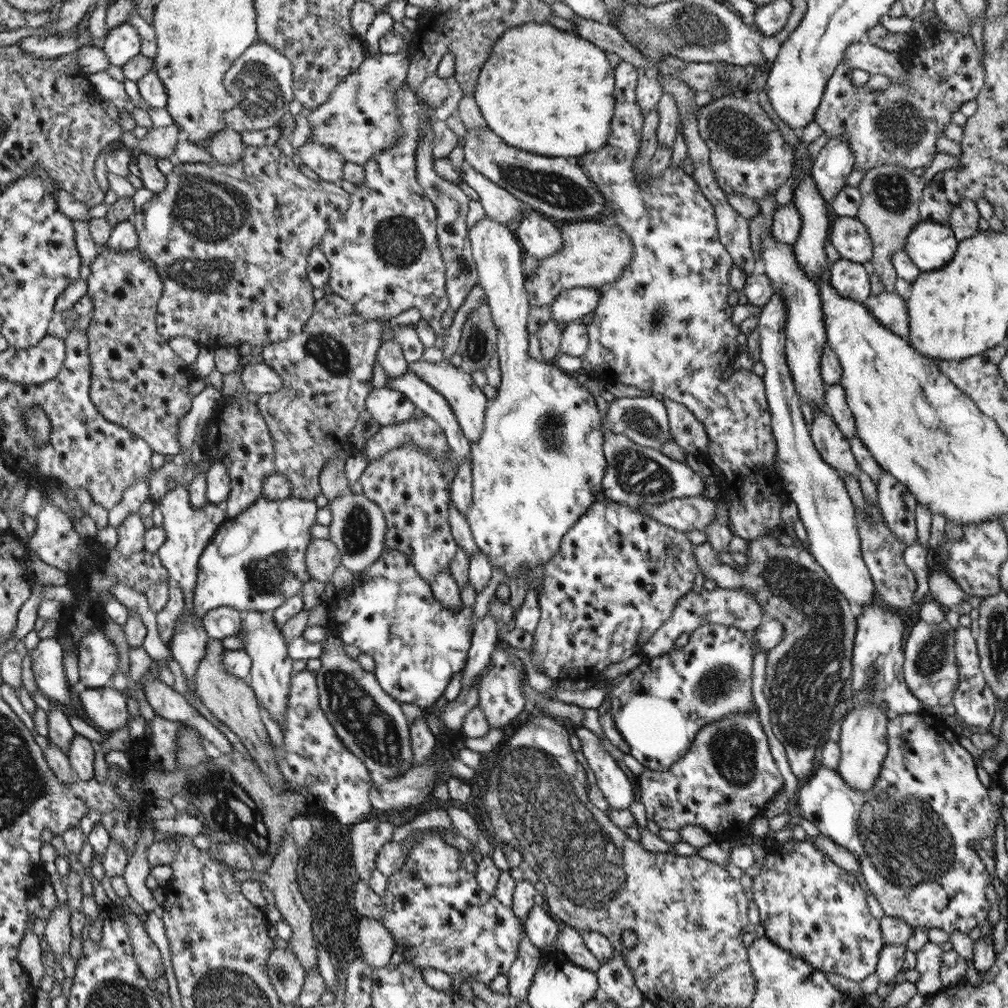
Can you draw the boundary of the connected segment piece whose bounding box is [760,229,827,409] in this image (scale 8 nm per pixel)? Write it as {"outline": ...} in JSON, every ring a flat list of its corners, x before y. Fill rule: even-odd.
{"outline":[[770,229,770,235,764,237,762,239,761,244,761,255,760,257,764,259,764,262,766,262,765,266,765,275,768,276,768,278,773,282,774,287,778,292,783,296,783,299,785,300,785,307,786,307,786,359,788,360,788,368,790,369,790,375,792,375,792,381,794,381,794,389,796,389,796,393,800,395,801,400,808,401,808,404,812,406,812,404,815,404,818,408,824,408,825,409,825,398,824,398,824,390,826,388,826,385,824,384,824,380,822,380,822,376,820,376,821,372,821,360,822,353,824,353,824,348,827,346,826,342,826,328,824,326,824,314,823,314,823,308,821,307,821,296,819,293,819,285,814,280,810,280,805,274,804,271,801,269,801,266,797,263,797,260,795,259,795,254,793,253,793,248,791,247,792,244,786,244,785,242,779,242,779,240,775,240,773,236,771,236,771,229]]}

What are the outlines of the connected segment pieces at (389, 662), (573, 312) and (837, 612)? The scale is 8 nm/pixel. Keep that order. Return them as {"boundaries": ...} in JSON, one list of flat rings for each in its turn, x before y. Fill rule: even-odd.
{"boundaries":[[[386,548,376,559,376,562,363,571,362,577,360,577,360,583,356,583,356,587,354,587,350,596,346,597,346,600,343,600,342,603,332,605,330,617,338,624,338,634,340,634,340,640,343,640,344,644,352,644,352,646,359,648,361,653,372,656,376,665,374,670,375,676,389,694,395,697,399,702,413,704,425,711,429,711,438,698,444,694,444,690,446,690,446,686,448,686,452,675,456,674,456,672,460,672,460,670,466,666,467,654,471,648,471,640,474,638,473,630,475,624,472,623,472,625,470,625,474,606,465,608,464,604,462,604,460,605,461,610,451,610,447,608,448,606,444,606,443,602,440,602,439,598,435,597,431,585,419,575,415,565,412,565,408,560,410,560,410,557,408,557,406,553]],[[576,287,562,291,550,304,552,321,572,323,595,311,603,298,601,288]],[[770,531,768,534,761,536,758,540,749,541,750,549,746,552,751,560,748,564,745,564,745,571,736,571,734,567,721,563,716,558,716,552,712,550,710,543,708,541,699,544,694,547,694,558,696,559,697,565,701,568,703,576,706,579,714,580,718,587,726,590,744,590,748,592,754,600,761,606,762,612,764,612,765,618,772,618,779,620,784,627,784,634,780,644,776,645,776,648,768,651,766,659,766,669,765,669,765,685,763,686,764,698,768,702,768,708,770,708,770,722,772,727,772,732,775,736,782,742,784,750,786,750,786,758,788,758,788,764,790,765,790,770,792,774,796,776,798,780,805,780,814,771,814,754,816,750,820,749,818,744,822,740,827,728,830,714,833,711,834,706,836,706,837,699,839,698,839,692,845,686,844,682,851,678,852,672,852,655,853,655,853,642,854,635,856,632,856,616,852,613,850,605,848,605,848,599,841,595,840,590,834,586,832,579,829,578,828,573,818,564,818,561,811,555,808,548,805,545,793,544,788,547,782,547,778,545,778,533]]]}

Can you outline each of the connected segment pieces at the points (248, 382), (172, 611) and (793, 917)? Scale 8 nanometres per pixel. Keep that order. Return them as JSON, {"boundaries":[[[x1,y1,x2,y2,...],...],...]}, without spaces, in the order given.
{"boundaries":[[[265,363,247,364,241,376,245,392,264,396,282,389,282,378,276,373]],[[171,578,168,580,169,596,166,606,156,613,156,624,159,637,164,643,168,643,173,637,176,621,184,608,184,593]],[[811,838,802,840,788,840,784,844,780,844,775,839,771,839,766,843,766,862,762,866,762,870,758,876,752,880,754,888,753,899,755,900,756,906,758,907,760,913,760,922,764,929,766,929,766,938,769,938,774,945,780,946,780,949,787,950,791,952,792,956,799,956,804,962,811,964,814,968,821,970,822,972,836,972,840,976,846,976,848,980,853,980,854,982,861,982,870,974,877,972,877,962,880,950,884,948,884,938,881,934,880,923,868,910,868,905,866,905,866,894,857,882,854,873,848,873,846,870,840,868,836,865,826,854,822,854,816,846,814,846,814,841]]]}

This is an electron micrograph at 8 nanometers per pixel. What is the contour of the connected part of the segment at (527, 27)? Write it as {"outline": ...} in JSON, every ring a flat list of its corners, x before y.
{"outline":[[528,22,499,38,480,71,474,97,487,126,514,148,573,161,608,142,615,115,615,87,615,68,610,65,605,49,550,23]]}

